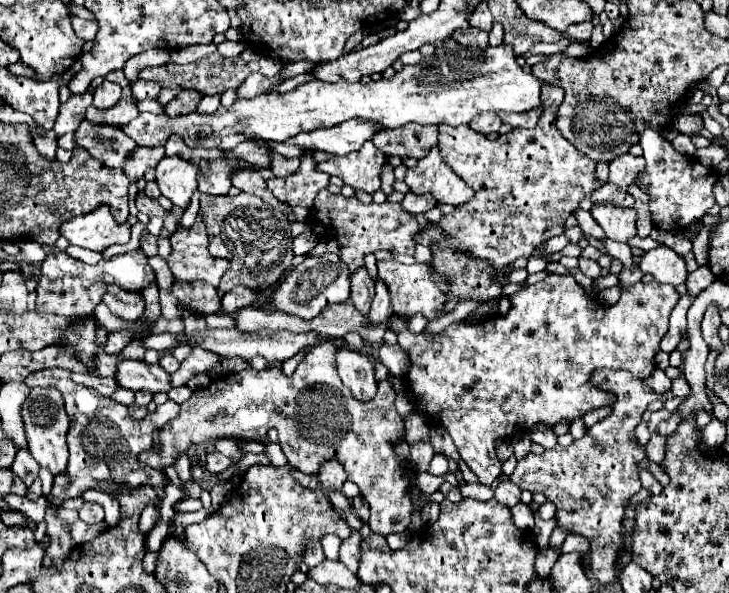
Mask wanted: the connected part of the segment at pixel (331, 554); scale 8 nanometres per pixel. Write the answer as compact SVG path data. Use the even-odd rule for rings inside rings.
M327 534L327 538L321 540L321 544L323 544L325 556L327 556L329 560L339 560L339 546L341 546L341 538L339 538L339 536Z

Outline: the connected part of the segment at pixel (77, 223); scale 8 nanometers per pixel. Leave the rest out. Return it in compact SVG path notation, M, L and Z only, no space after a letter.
M101 206L93 210L93 214L85 214L63 222L59 232L73 246L81 246L93 252L103 252L113 244L127 244L131 230L129 224L117 224L109 208Z

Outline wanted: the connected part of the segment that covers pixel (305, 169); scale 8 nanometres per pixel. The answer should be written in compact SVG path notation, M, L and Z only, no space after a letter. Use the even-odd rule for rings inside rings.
M303 150L301 166L295 174L287 178L269 178L267 188L273 196L287 206L309 206L319 190L329 186L329 174L321 174L315 170L315 160L311 150Z

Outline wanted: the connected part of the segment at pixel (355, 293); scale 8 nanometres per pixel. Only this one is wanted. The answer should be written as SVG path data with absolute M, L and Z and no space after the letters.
M357 270L357 274L351 276L351 304L363 314L369 314L371 300L375 294L375 282L367 276L367 270Z

